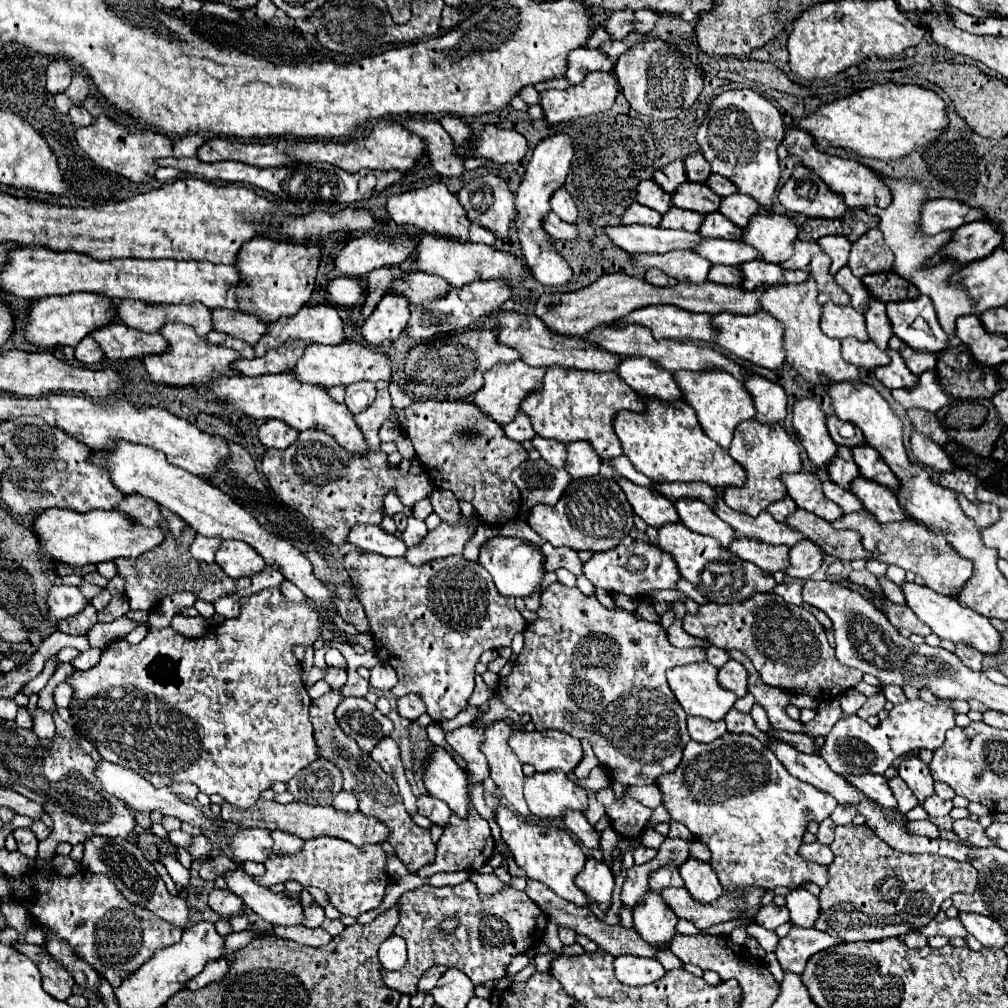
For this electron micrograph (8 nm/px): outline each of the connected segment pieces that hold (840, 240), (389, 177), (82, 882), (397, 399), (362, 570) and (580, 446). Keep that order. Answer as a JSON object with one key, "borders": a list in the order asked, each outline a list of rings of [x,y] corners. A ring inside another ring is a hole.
{"borders":[[[[822,236],[818,240],[818,244],[822,246],[822,250],[832,258],[832,266],[830,272],[836,274],[848,260],[848,250],[850,250],[850,242],[844,236]]],[[[374,170],[374,176],[376,176],[376,190],[378,192],[382,192],[386,186],[390,186],[392,182],[398,182],[404,174],[400,174],[400,172],[396,172],[396,170],[392,170],[392,172],[380,172],[380,170]]],[[[84,868],[70,878],[54,876],[52,880],[42,880],[42,876],[30,874],[12,880],[12,894],[8,898],[20,902],[42,926],[54,930],[58,938],[68,940],[76,954],[92,964],[94,970],[114,988],[130,976],[132,970],[140,968],[158,948],[176,944],[182,938],[182,928],[176,928],[150,910],[128,902],[110,878],[104,874],[92,874]]],[[[390,384],[388,390],[390,390],[390,396],[392,396],[392,406],[394,408],[408,408],[412,404],[412,398],[406,392],[402,392],[396,384]]],[[[350,552],[344,558],[344,566],[358,586],[356,596],[366,610],[376,654],[398,674],[398,684],[390,692],[396,698],[410,692],[418,694],[424,700],[426,714],[432,722],[454,718],[458,712],[468,708],[468,700],[474,692],[476,664],[480,662],[482,652],[510,646],[512,636],[516,632],[524,632],[528,624],[516,610],[515,598],[502,596],[496,590],[492,576],[478,562],[468,562],[462,556],[438,558],[424,566],[412,566],[406,558]]],[[[572,442],[566,448],[568,448],[566,472],[574,480],[598,474],[602,466],[602,458],[592,450],[592,446],[588,446],[588,442]]]]}

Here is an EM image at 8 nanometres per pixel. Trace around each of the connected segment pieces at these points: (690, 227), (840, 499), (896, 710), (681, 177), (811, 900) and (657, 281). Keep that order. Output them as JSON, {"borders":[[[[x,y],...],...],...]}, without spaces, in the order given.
{"borders":[[[[672,206],[670,212],[662,216],[660,226],[662,228],[678,228],[678,230],[688,230],[688,232],[698,232],[700,230],[700,222],[704,222],[702,214],[680,210],[680,208]]],[[[826,480],[822,488],[824,488],[824,494],[826,494],[832,502],[836,502],[846,514],[848,514],[848,512],[860,512],[860,510],[862,510],[862,502],[860,502],[850,490],[844,490],[844,488],[836,486],[832,480]]],[[[906,700],[890,710],[888,718],[882,720],[876,728],[872,728],[866,720],[858,716],[840,718],[836,726],[826,736],[824,746],[820,748],[820,756],[828,762],[828,766],[844,776],[844,774],[884,774],[894,758],[904,756],[910,750],[936,750],[944,742],[944,734],[948,728],[954,728],[954,712],[948,700],[940,700],[938,706],[926,704],[924,700]]],[[[676,160],[660,170],[654,172],[654,182],[664,188],[668,194],[674,194],[678,186],[682,186],[686,182],[686,170],[684,170],[684,162]]],[[[794,888],[786,896],[786,908],[790,910],[792,924],[810,928],[816,922],[816,918],[818,918],[820,904],[818,904],[818,898],[812,896],[808,890]]],[[[656,268],[646,270],[646,278],[644,280],[650,282],[650,284],[654,284],[654,286],[674,286],[676,284],[676,278],[668,276],[668,274],[664,274],[664,272],[656,270]]]]}

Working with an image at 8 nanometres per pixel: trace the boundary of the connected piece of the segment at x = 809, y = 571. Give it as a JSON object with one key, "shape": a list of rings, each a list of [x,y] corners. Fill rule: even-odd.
{"shape":[[[800,542],[790,548],[790,566],[784,570],[790,578],[806,580],[822,566],[822,550],[814,542]]]}

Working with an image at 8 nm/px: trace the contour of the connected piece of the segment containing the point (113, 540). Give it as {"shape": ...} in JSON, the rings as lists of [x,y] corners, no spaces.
{"shape":[[[48,508],[34,520],[34,534],[40,540],[40,554],[44,560],[62,560],[70,566],[140,556],[164,540],[164,530],[158,526],[140,526],[126,518],[126,514],[120,514],[120,510],[90,510],[80,514],[66,508]]]}

